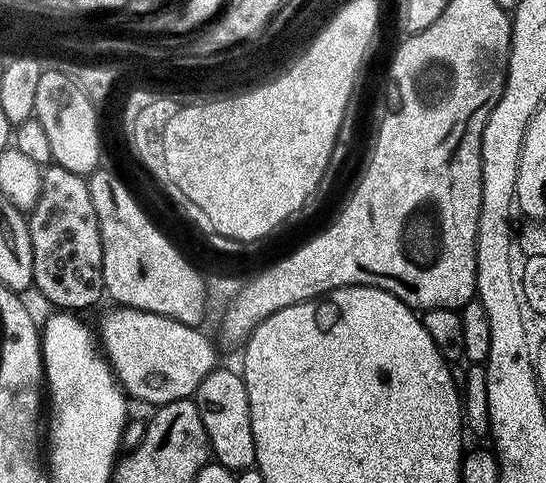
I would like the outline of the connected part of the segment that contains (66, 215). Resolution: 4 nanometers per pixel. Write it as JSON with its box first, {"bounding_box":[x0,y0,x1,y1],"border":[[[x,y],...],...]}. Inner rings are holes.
{"bounding_box":[27,163,105,308],"border":[[[58,163],[43,169],[41,194],[27,217],[33,247],[32,283],[56,308],[88,308],[105,295],[102,234],[88,181]]]}

